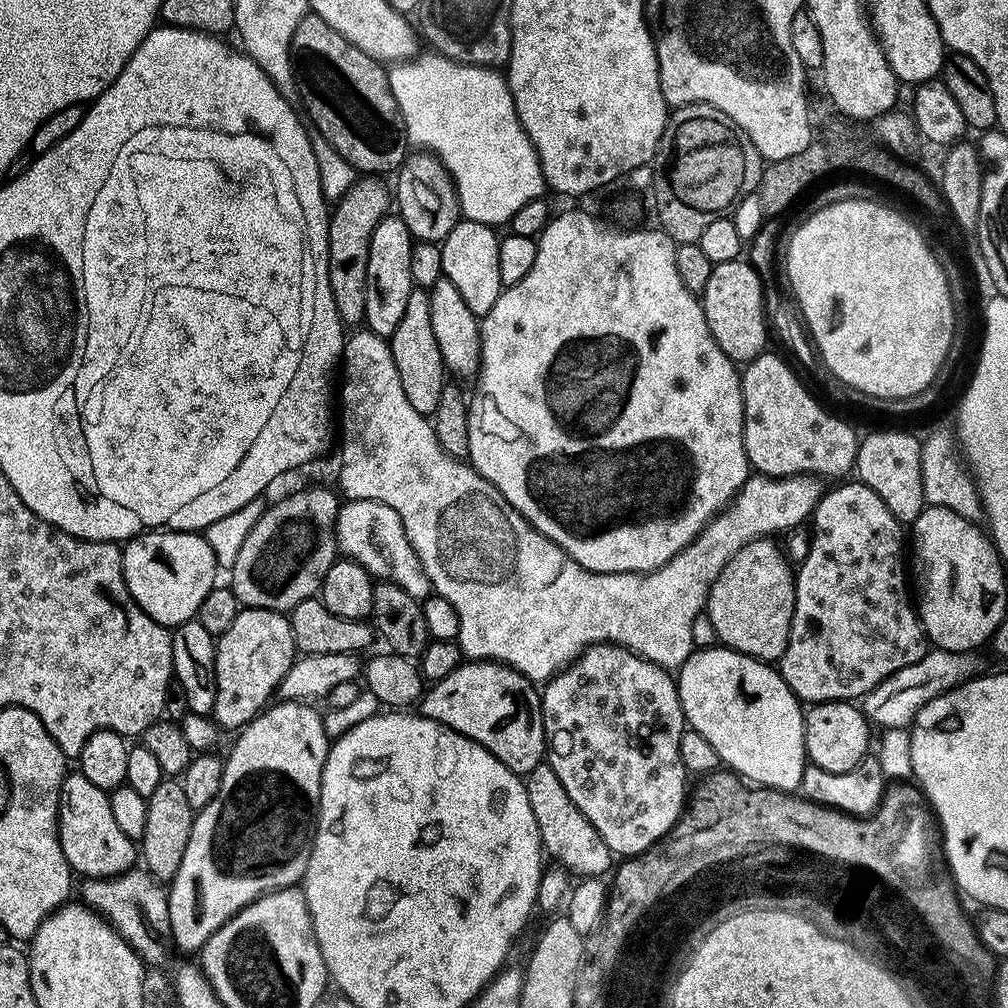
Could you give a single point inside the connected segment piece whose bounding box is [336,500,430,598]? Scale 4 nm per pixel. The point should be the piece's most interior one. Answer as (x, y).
(367, 531)

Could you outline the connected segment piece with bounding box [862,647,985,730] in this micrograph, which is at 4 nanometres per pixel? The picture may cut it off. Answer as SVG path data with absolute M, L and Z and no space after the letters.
M933 647L914 666L902 666L890 678L886 678L874 690L870 690L862 698L862 711L873 725L881 724L881 729L908 728L912 719L930 702L935 696L941 696L968 680L975 680L985 671L984 660L975 651L955 652Z

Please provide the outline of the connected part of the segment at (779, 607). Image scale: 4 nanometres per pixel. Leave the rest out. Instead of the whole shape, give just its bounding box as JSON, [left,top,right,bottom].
[706,538,796,662]

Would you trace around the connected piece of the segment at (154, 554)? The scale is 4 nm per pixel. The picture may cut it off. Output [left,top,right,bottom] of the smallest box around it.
[122,530,218,630]

